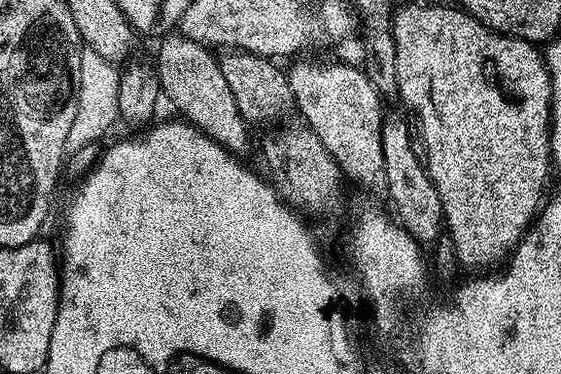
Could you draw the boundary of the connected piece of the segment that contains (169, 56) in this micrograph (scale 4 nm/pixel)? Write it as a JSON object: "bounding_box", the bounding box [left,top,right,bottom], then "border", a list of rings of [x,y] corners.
{"bounding_box":[156,33,251,153],"border":[[[181,33],[167,34],[159,43],[162,44],[158,47],[156,70],[165,102],[167,99],[185,122],[193,123],[221,147],[242,153],[250,143],[251,128],[240,109],[236,109],[236,97],[232,97],[232,89],[228,89],[224,73],[220,73],[215,52]]]}

